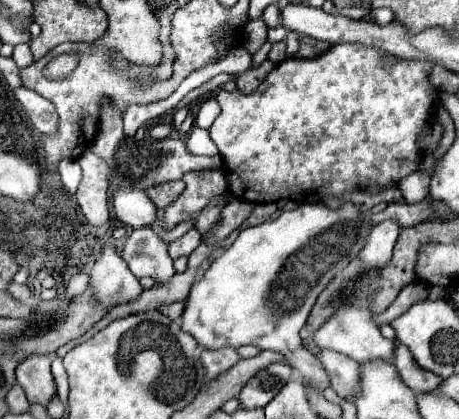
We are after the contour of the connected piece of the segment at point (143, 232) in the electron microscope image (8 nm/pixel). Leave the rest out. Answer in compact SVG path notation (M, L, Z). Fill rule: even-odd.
M148 226L136 228L130 234L122 256L128 262L128 268L136 274L136 278L150 276L156 280L156 284L164 284L174 276L172 258L164 250L164 242L158 240Z

